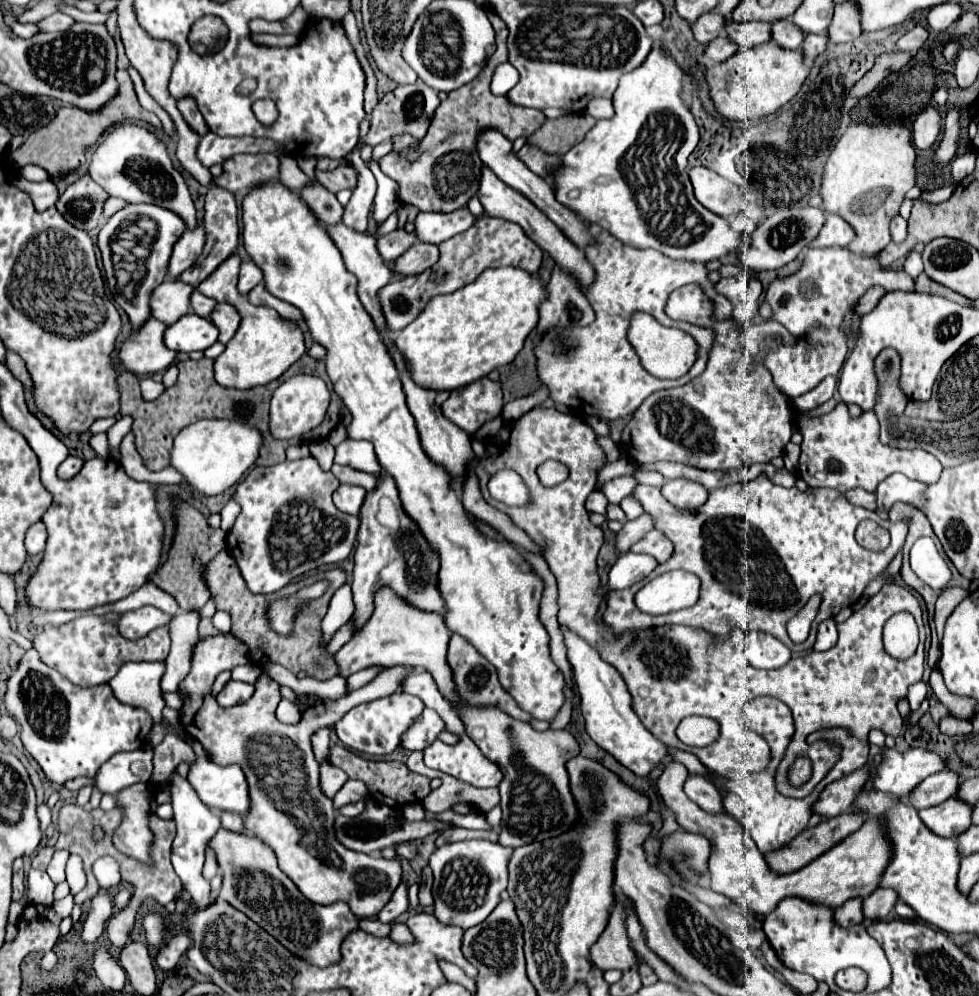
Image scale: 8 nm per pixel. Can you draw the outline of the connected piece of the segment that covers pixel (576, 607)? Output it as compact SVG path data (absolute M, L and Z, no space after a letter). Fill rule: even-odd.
M536 407L528 413L524 413L522 417L518 417L516 421L506 423L490 441L484 441L484 445L486 445L486 457L480 459L476 465L476 475L480 479L482 497L492 507L504 511L520 529L524 529L538 545L542 545L543 558L558 581L558 605L560 605L558 623L566 625L568 629L578 633L582 639L586 639L590 645L594 645L600 651L602 659L618 669L618 673L626 681L626 687L632 695L632 709L636 711L636 715L640 717L644 727L650 729L652 735L658 737L662 743L678 747L678 749L688 751L688 753L694 753L702 765L706 765L710 771L714 771L722 777L728 777L728 779L732 779L734 773L762 771L768 765L770 747L764 741L764 737L750 731L741 723L742 711L744 711L742 704L750 703L752 699L766 697L766 695L780 699L782 703L786 703L790 707L798 735L810 735L812 731L826 729L826 727L846 727L858 739L866 739L870 729L880 729L886 735L898 737L898 733L902 731L902 715L896 709L896 701L900 697L904 697L908 685L920 681L922 673L924 673L922 661L924 661L926 631L924 631L924 621L922 621L922 609L920 609L918 599L908 589L898 587L898 585L884 585L860 611L854 611L850 615L850 619L846 619L844 623L838 625L838 643L832 649L828 649L824 653L812 651L804 657L790 659L780 669L770 669L770 671L760 671L760 669L750 667L746 653L744 653L746 651L744 639L736 631L732 631L730 637L720 645L714 645L710 635L682 627L682 625L654 627L650 631L642 631L642 635L624 635L620 639L614 639L614 635L610 635L610 631L606 629L606 625L602 621L598 621L598 623L594 621L602 593L604 593L604 589L598 587L600 579L596 575L596 555L602 547L602 529L594 527L590 523L588 513L584 509L584 503L586 503L588 495L594 491L598 467L602 467L606 463L606 455L604 455L602 447L598 445L594 431L588 425L584 425L582 419L578 419L574 415L564 415L556 409ZM548 459L560 461L570 469L568 479L556 487L544 487L536 475L536 467ZM502 469L512 469L524 479L524 483L528 485L530 495L532 495L532 503L528 507L508 507L504 503L492 499L492 495L488 493L488 481L494 473L498 473ZM898 611L914 613L918 627L920 627L918 651L908 661L898 661L898 659L890 657L882 645L882 627L892 617L892 613L898 613ZM690 715L704 715L704 717L716 719L720 723L720 739L714 741L712 745L708 745L706 749L684 745L676 737L676 727L684 717L690 717Z

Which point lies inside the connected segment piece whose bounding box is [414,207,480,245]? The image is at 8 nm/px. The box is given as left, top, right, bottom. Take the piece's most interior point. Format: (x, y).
(434, 228)

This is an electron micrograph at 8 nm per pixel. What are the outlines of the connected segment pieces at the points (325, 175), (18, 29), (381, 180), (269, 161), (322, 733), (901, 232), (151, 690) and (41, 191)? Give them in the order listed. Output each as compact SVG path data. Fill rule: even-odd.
M342 163L334 171L316 171L316 181L320 185L324 185L330 193L338 193L342 189L354 189L356 187L354 169L348 163Z
M14 23L14 25L12 25L12 31L14 31L18 37L24 37L24 39L30 39L30 37L34 37L34 35L40 33L36 23L26 23L26 25L22 25L22 23Z
M376 165L376 171L372 171L372 173L378 181L378 191L374 197L374 219L376 219L376 223L382 223L388 219L388 215L392 211L396 211L400 207L400 199L396 197L398 183L394 179L390 179L388 175L384 175L380 171L380 165Z
M240 154L227 159L222 164L222 177L216 179L218 185L230 189L232 193L258 183L268 183L280 175L280 159L276 155Z
M322 727L312 735L312 749L316 755L318 763L326 763L328 761L328 753L330 753L330 727Z
M900 215L894 219L892 223L892 241L894 243L902 243L906 239L906 219L902 219Z
M124 663L118 675L110 681L110 687L118 701L146 707L156 725L164 723L162 709L164 699L160 691L160 677L164 663Z
M12 177L12 183L18 185L20 191L28 191L30 193L30 199L36 207L36 211L46 211L50 207L54 207L54 201L58 199L58 189L52 181L42 181L42 183L32 183L32 181L26 181L24 177Z

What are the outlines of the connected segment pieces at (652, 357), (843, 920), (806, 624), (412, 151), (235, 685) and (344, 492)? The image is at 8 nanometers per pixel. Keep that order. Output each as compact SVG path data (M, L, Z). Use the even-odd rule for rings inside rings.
M646 313L634 315L628 337L634 349L638 351L638 357L642 359L642 365L646 367L646 371L654 373L660 379L680 379L682 375L686 375L692 369L690 365L696 363L696 353L698 353L696 345L698 343L688 333L680 329L668 329Z
M848 899L846 903L842 903L838 909L834 909L834 917L836 923L842 927L854 925L854 923L862 923L864 921L864 911L862 911L862 901L864 899Z
M814 595L788 623L786 623L786 631L790 635L790 639L794 643L802 643L806 637L808 637L808 631L810 631L810 623L812 619L816 617L818 613L818 603L820 599Z
M404 133L404 135L394 135L390 141L392 141L392 145L394 145L392 151L398 153L400 157L404 157L404 159L408 159L408 161L416 161L416 159L420 157L420 151L418 151L420 139L410 137L408 133Z
M230 681L218 695L218 703L222 707L232 707L232 705L238 705L238 703L244 703L248 701L250 697L254 695L254 685L248 685L248 683L240 683L240 681Z
M340 485L334 491L334 505L340 511L344 511L344 513L358 515L360 505L364 501L364 495L366 495L366 491L362 487L356 487L356 485Z

